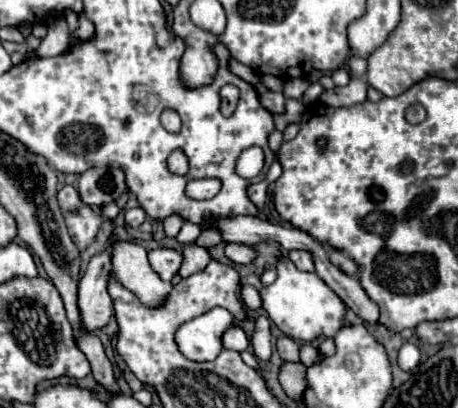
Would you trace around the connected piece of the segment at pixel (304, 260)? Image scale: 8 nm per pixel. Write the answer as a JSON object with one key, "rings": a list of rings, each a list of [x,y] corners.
{"rings":[[[292,251],[292,253],[290,253],[290,261],[292,261],[300,271],[314,271],[312,257],[310,257],[306,251]]]}

